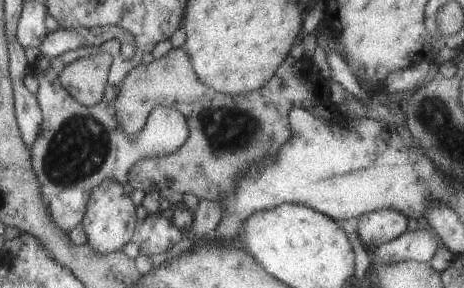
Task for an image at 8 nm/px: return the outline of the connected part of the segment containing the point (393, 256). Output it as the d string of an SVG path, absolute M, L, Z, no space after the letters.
M433 229L403 232L403 235L393 241L378 245L370 259L379 259L387 263L399 263L405 260L430 262L439 247L446 247L435 234Z

